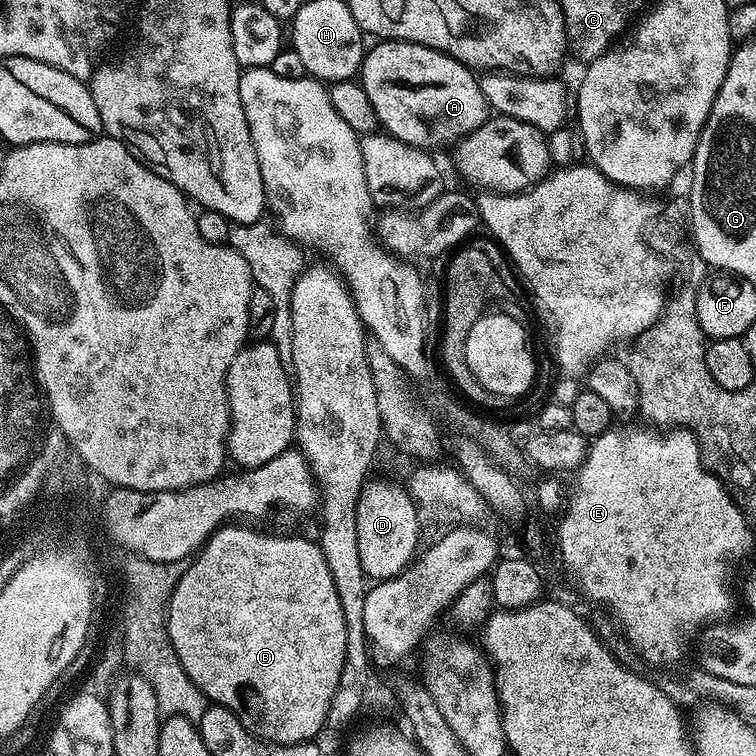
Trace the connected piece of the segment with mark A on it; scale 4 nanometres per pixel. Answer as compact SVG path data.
M381 40L373 45L364 53L364 65L360 67L358 80L374 108L379 127L387 135L406 142L411 148L433 150L447 144L455 145L489 120L489 104L480 89L477 73L468 65L445 52L421 44L408 44L404 40Z

